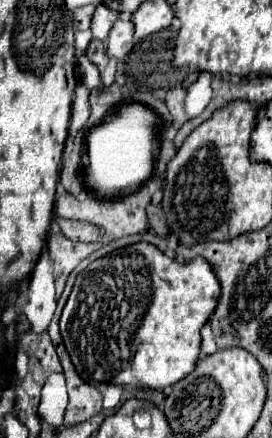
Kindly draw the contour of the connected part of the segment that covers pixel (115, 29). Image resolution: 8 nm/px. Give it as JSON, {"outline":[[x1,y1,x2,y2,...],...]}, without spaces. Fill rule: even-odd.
{"outline":[[118,18,108,34,106,54,120,60,134,48,134,30,130,18]]}

